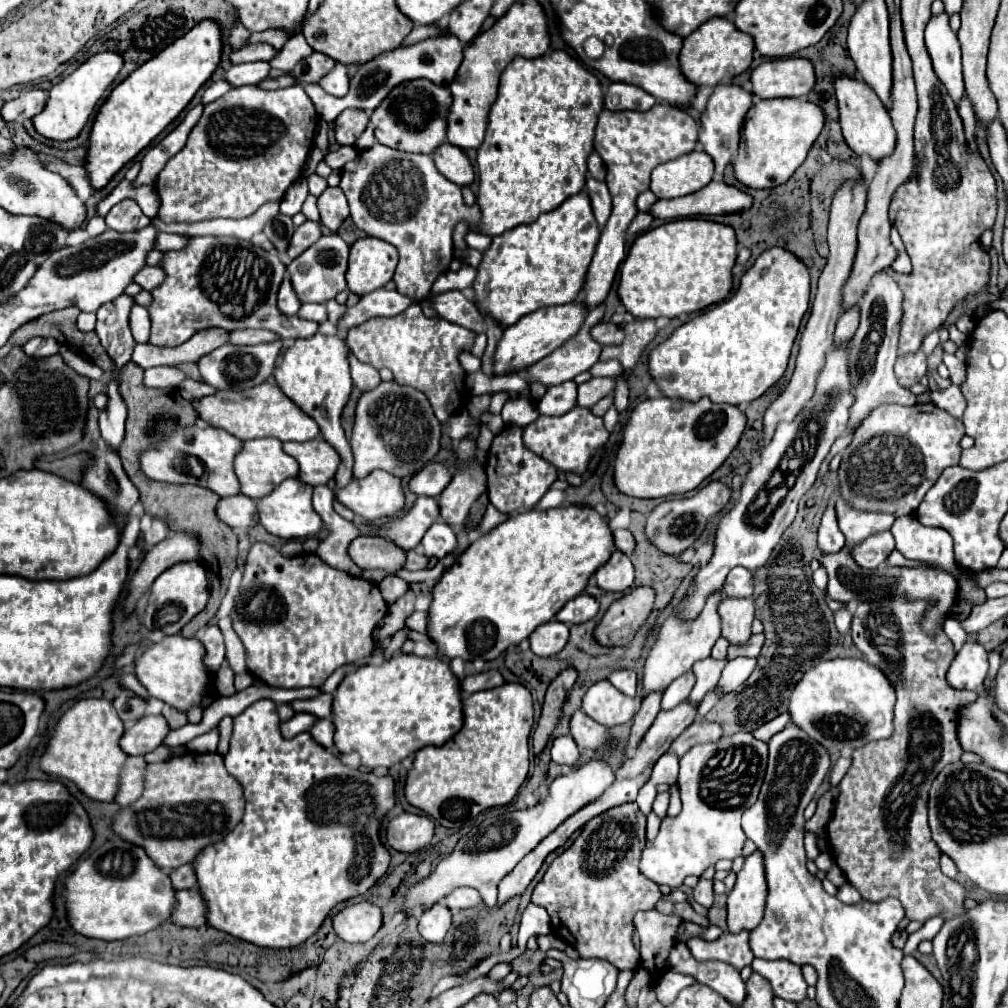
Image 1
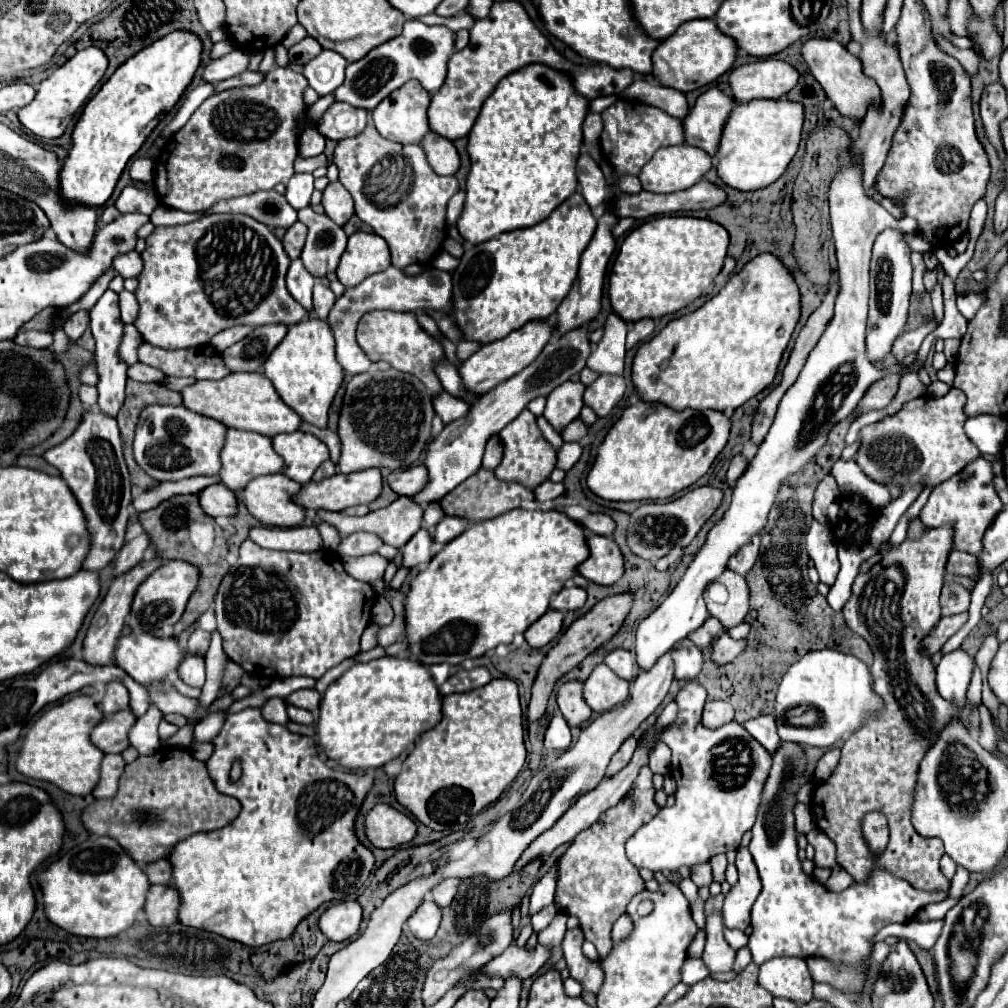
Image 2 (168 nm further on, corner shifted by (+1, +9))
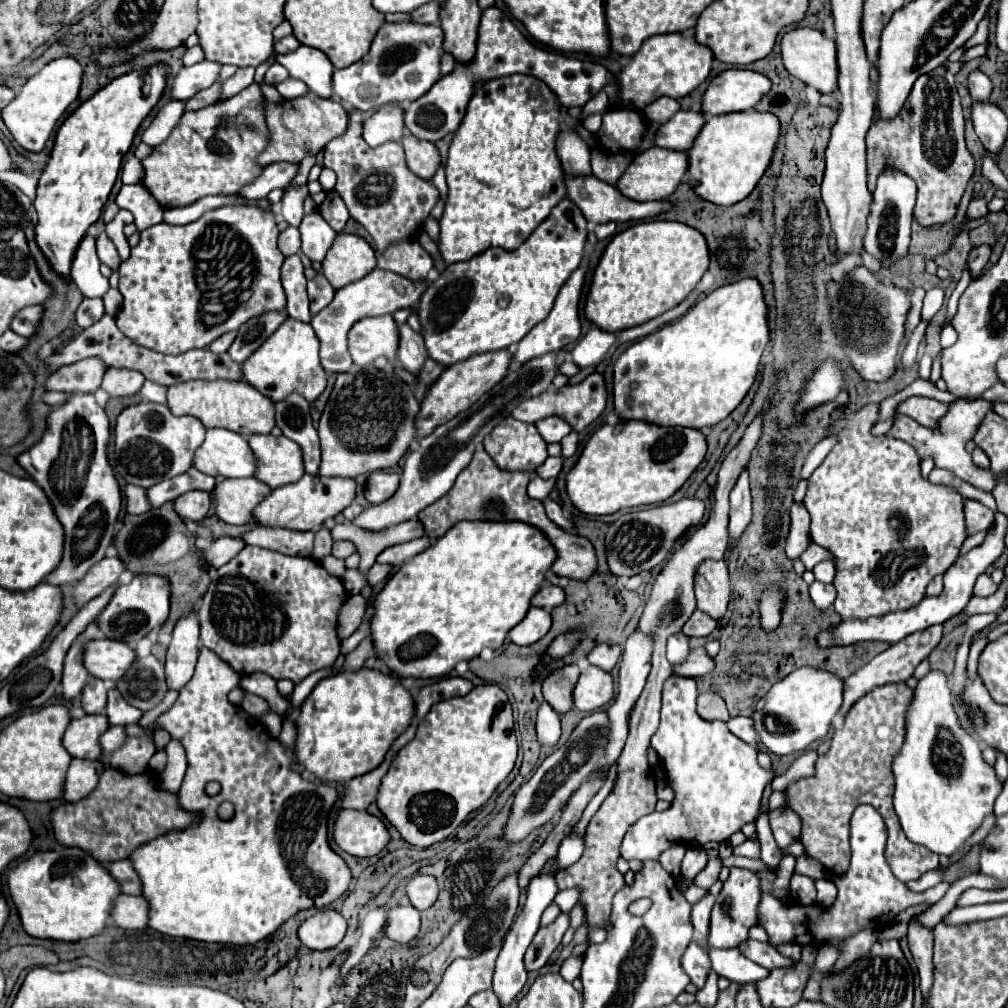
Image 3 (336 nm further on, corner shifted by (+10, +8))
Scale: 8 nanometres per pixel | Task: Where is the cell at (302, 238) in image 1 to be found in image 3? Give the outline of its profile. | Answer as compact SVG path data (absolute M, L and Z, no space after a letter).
M288 227L286 231L280 233L280 237L278 237L278 249L286 257L300 251L300 233L298 233L296 227Z

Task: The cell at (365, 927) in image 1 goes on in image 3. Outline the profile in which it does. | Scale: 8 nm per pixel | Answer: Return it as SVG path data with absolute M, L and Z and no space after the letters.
M328 909L306 919L298 929L298 937L306 947L322 951L336 947L342 941L346 929L346 919L338 911Z

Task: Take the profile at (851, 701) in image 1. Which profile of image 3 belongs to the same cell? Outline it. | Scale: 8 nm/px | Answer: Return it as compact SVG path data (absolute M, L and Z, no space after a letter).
M808 665L798 667L782 681L774 683L770 691L758 701L754 711L754 725L760 741L770 753L788 755L810 747L810 743L826 737L834 715L842 707L844 679L824 669L812 669Z

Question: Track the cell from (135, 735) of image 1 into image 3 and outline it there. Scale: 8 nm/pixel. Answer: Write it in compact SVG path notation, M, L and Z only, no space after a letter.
M84 715L82 719L72 719L64 733L64 747L72 757L100 759L100 737L108 731L106 715Z

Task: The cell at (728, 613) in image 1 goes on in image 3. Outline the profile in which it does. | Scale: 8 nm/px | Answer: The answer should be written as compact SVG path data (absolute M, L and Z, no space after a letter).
M704 561L694 579L698 609L714 619L722 619L730 603L730 577L726 561Z

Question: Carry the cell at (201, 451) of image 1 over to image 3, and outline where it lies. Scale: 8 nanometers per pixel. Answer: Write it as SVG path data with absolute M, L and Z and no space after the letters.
M138 403L126 407L116 421L114 441L114 471L132 485L152 487L164 479L176 477L192 467L196 449L204 443L206 427L196 417L176 417L166 405Z

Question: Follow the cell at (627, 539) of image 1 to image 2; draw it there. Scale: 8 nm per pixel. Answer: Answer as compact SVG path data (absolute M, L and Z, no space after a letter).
M589 514L589 516L581 518L579 524L593 534L601 534L601 536L613 534L613 520L609 520L609 516L605 516L605 514Z

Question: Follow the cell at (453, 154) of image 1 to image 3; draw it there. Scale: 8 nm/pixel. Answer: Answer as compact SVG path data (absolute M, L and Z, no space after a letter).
M404 135L402 145L404 145L404 151L406 151L408 167L418 177L432 179L434 173L438 171L440 163L442 163L438 147L434 143L430 143L430 141L422 141L422 139L412 137L412 135Z

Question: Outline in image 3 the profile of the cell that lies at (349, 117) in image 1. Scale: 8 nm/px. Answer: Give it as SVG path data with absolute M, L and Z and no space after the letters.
M306 93L294 101L284 101L282 105L266 103L266 119L272 137L272 145L260 155L260 165L270 165L276 161L296 161L300 163L304 153L318 153L328 141L344 135L348 129L348 113L346 109L334 99L322 99L314 93Z

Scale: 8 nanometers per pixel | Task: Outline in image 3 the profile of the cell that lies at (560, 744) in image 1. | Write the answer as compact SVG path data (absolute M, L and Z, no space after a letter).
M542 703L538 709L536 731L540 745L556 745L560 739L560 719L548 703Z

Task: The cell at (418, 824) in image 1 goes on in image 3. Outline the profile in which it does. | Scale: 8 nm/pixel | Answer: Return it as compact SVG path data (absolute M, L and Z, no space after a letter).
M344 809L338 813L334 839L350 855L372 857L388 845L390 831L382 819L370 815L368 811Z

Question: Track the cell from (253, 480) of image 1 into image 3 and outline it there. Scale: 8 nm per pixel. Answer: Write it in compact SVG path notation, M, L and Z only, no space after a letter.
M208 429L206 441L196 451L194 467L212 477L252 477L258 461L244 435L228 429Z

